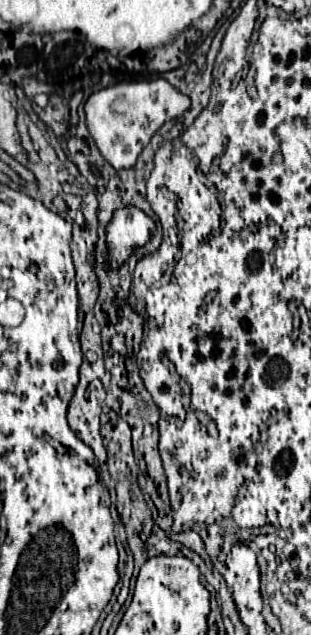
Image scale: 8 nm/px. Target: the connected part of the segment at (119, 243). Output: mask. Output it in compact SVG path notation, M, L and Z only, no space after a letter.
M125 207L113 213L107 227L107 247L111 267L117 269L135 247L145 245L155 231L155 223L137 207Z

